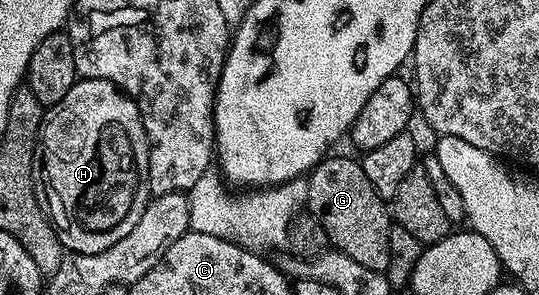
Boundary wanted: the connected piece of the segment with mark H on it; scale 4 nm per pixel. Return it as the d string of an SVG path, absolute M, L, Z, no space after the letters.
M75 79L72 89L68 89L56 105L45 108L38 130L38 146L40 195L50 222L67 252L75 255L104 253L104 249L116 245L120 237L128 237L128 233L132 233L152 196L148 181L150 143L146 140L140 109L129 95L125 95L112 81Z

